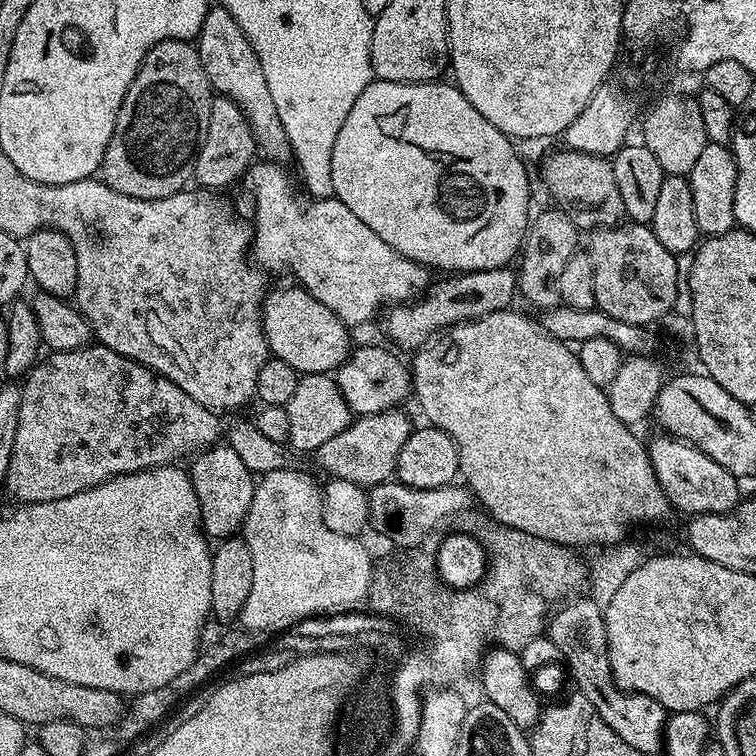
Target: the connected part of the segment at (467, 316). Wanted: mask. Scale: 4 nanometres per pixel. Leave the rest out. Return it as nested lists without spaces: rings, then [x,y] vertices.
[[[508,266],[485,272],[462,272],[442,279],[446,280],[429,283],[423,296],[407,304],[393,304],[383,313],[384,332],[397,344],[397,349],[419,350],[445,328],[511,309],[512,299],[518,296],[518,276]]]

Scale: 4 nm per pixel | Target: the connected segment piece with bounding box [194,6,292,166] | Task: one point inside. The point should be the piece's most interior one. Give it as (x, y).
(231, 63)

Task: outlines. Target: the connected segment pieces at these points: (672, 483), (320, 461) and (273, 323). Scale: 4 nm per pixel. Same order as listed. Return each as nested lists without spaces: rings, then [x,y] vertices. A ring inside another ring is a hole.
[[[659,434],[646,447],[650,466],[654,466],[654,474],[658,478],[658,486],[666,494],[669,505],[680,512],[685,512],[685,517],[691,518],[702,514],[722,514],[730,512],[737,504],[741,503],[741,481],[730,470],[718,466],[714,458],[702,454],[689,444],[687,440],[680,440],[676,436]]]
[[[399,407],[391,408],[378,414],[356,416],[351,424],[342,430],[342,434],[334,434],[327,442],[322,442],[314,453],[314,464],[334,480],[354,482],[358,486],[370,489],[376,484],[385,484],[396,475],[396,462],[406,438],[414,430],[414,423]]]
[[[292,286],[293,288],[276,288],[264,297],[260,310],[260,325],[264,327],[264,337],[268,343],[269,353],[275,359],[286,362],[286,366],[294,366],[294,370],[301,374],[325,374],[335,373],[348,360],[348,354],[354,347],[354,341],[350,333],[349,325],[343,324],[334,314],[334,310],[322,306],[318,298],[311,296],[305,288]]]

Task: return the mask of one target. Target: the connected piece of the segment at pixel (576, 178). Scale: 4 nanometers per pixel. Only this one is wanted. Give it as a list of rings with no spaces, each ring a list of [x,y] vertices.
[[[560,146],[544,160],[540,168],[544,188],[553,196],[560,211],[576,223],[577,229],[611,228],[625,219],[622,198],[614,183],[612,161],[607,156],[591,156],[567,146]]]

